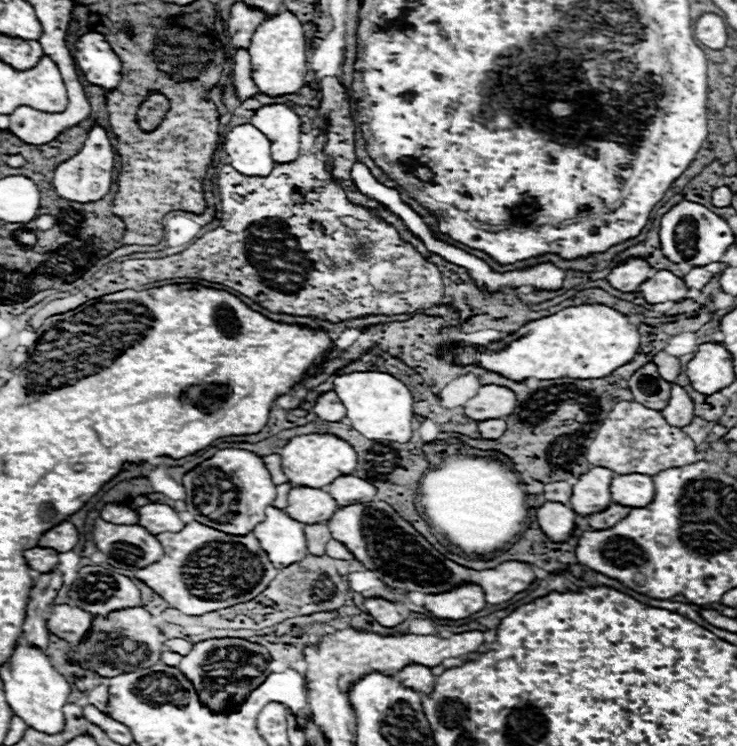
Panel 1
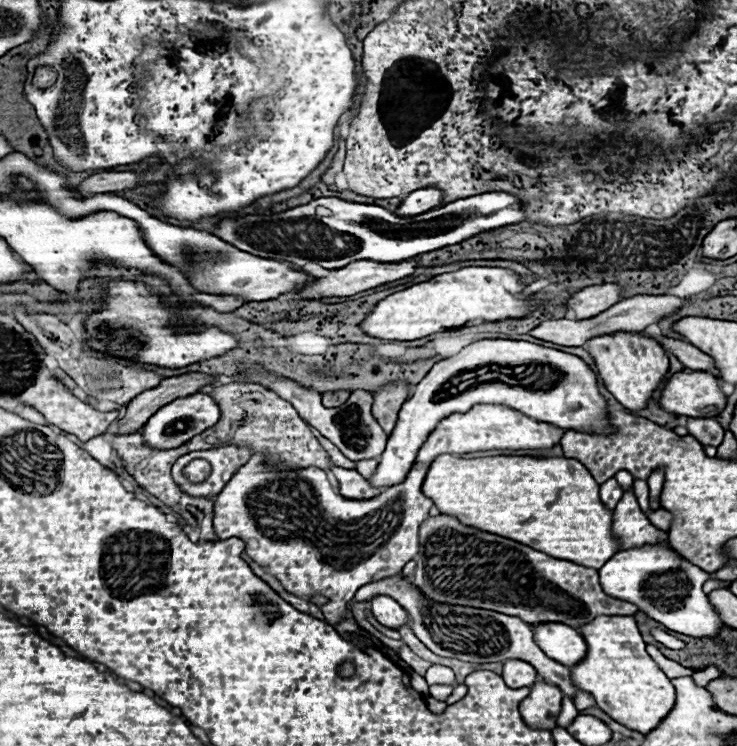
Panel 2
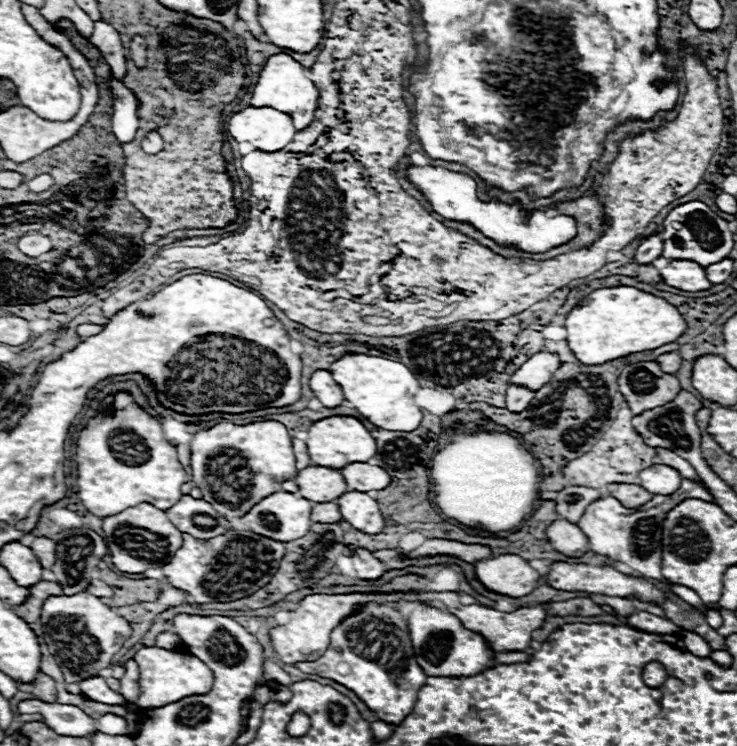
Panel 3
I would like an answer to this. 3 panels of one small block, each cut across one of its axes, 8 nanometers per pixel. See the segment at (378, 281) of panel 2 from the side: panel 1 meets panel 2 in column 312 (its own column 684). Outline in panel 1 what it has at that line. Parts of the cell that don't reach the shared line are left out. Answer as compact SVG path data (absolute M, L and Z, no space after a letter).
M658 270L652 278L648 278L646 282L640 284L640 292L652 304L668 302L668 300L680 302L680 300L684 300L688 286L684 284L682 278L674 276L670 270Z

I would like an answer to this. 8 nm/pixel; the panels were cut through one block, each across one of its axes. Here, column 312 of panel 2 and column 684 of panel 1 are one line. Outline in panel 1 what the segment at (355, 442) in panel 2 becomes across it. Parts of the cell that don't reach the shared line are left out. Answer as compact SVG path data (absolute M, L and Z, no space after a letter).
M672 384L672 398L670 398L670 404L662 410L662 416L670 426L676 426L676 428L684 428L692 422L694 402L690 400L688 392L678 384Z

